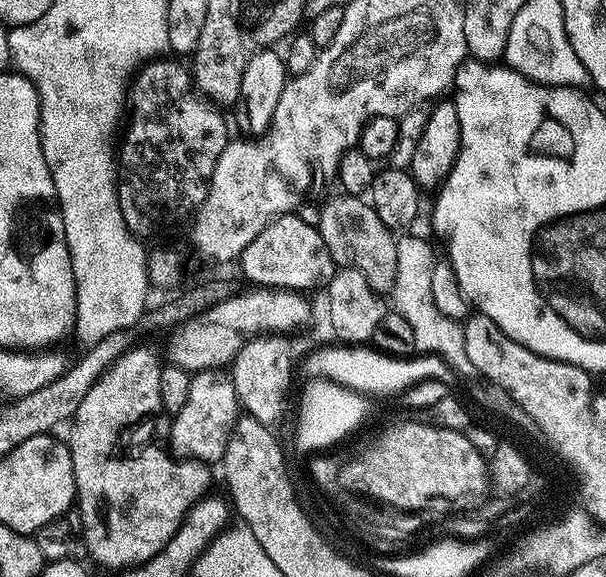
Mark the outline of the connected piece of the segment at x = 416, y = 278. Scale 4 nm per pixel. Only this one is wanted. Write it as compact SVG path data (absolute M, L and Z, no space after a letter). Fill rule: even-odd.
M412 234L401 235L396 242L398 278L390 293L390 299L396 303L393 304L395 311L400 312L402 318L406 318L410 322L410 330L414 330L414 346L417 353L440 356L453 369L457 377L475 377L477 375L476 367L466 354L463 323L450 319L434 306L434 294L430 294L430 274L434 263L432 248L422 237L408 235Z

